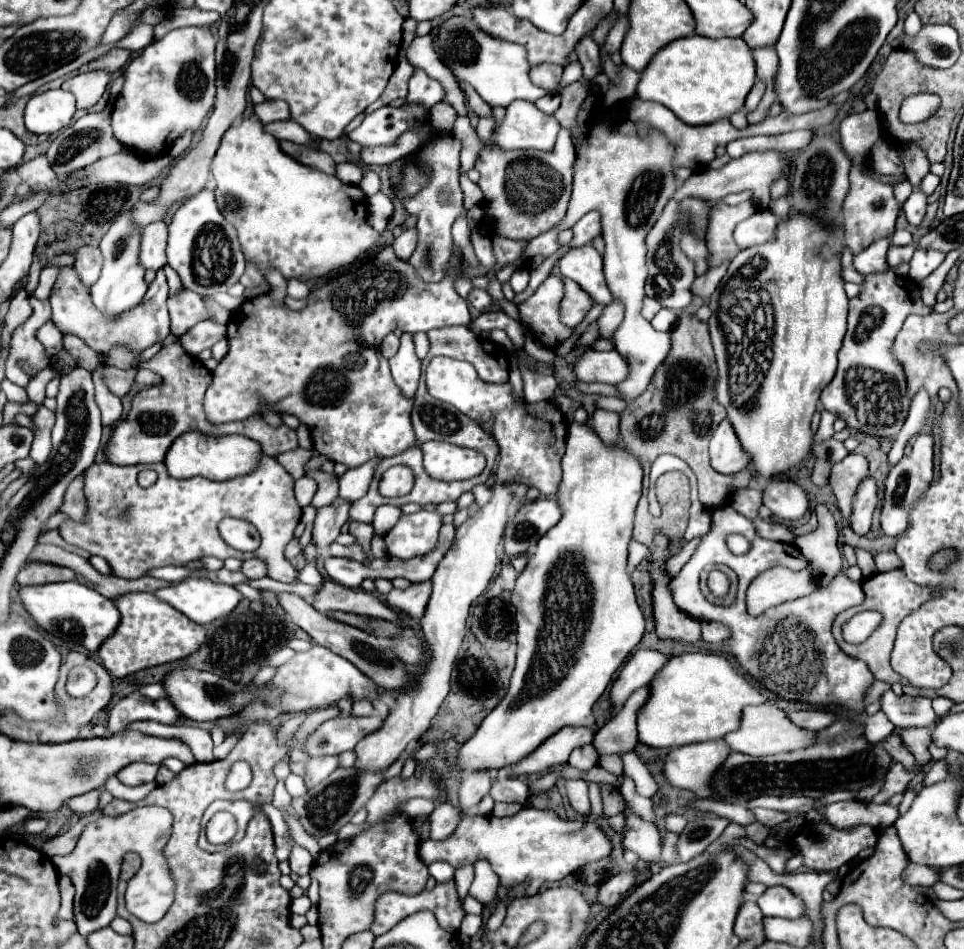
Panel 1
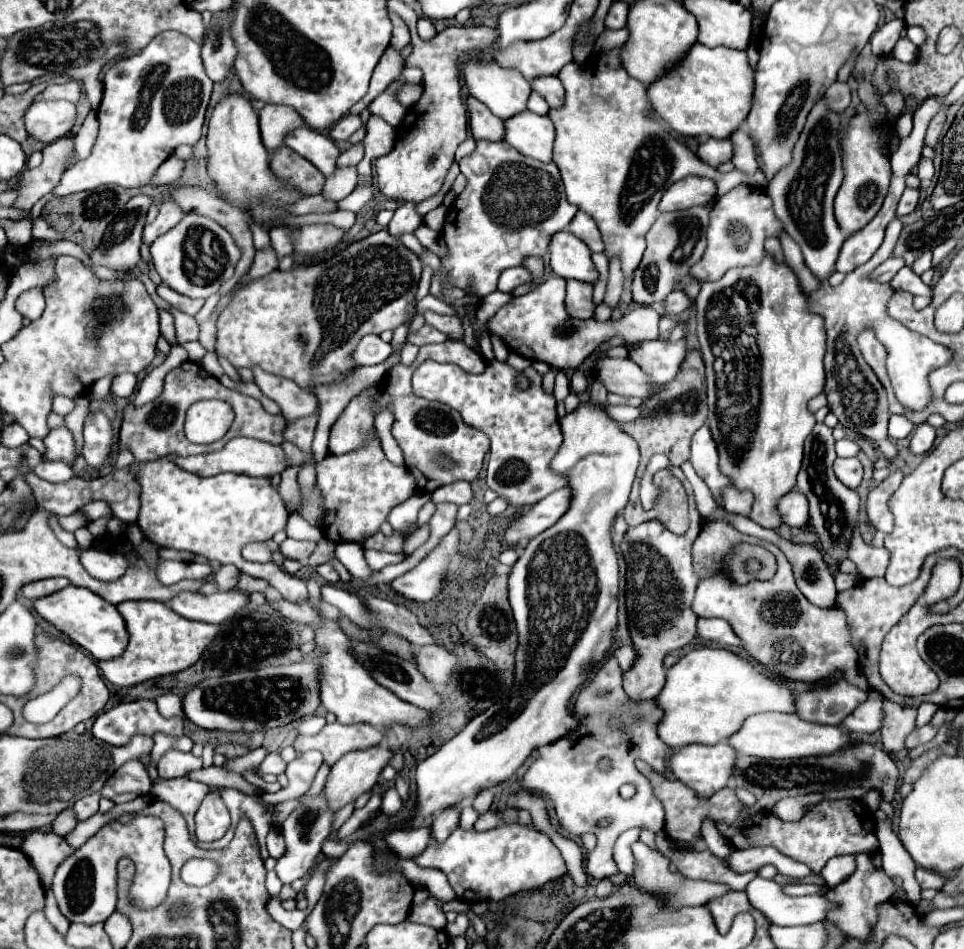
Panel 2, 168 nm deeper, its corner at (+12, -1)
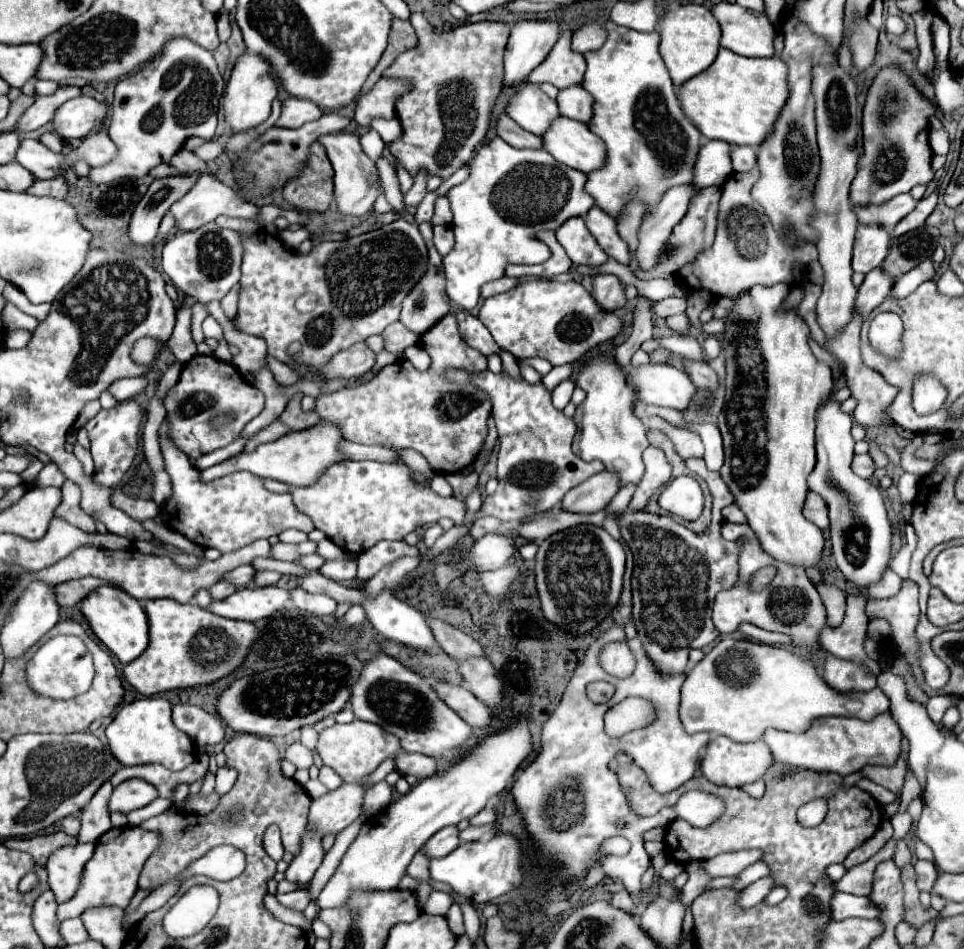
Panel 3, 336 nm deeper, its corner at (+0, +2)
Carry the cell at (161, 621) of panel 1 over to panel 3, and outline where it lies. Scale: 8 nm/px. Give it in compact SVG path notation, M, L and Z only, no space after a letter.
M174 599L144 601L144 611L150 617L150 647L122 669L124 679L142 695L218 681L242 665L252 641L260 637L254 623L224 619L202 607L182 605Z

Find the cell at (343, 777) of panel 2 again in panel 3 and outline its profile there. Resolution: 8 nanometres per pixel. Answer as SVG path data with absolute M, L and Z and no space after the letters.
M364 781L342 783L338 789L332 789L326 795L312 801L308 821L316 825L320 835L336 835L362 813L364 793Z

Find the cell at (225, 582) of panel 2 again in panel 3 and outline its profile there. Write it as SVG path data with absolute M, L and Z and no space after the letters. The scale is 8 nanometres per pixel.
M220 579L214 587L210 587L212 599L224 599L224 597L232 595L234 591L236 591L236 587L234 587L230 581L226 581L226 579Z

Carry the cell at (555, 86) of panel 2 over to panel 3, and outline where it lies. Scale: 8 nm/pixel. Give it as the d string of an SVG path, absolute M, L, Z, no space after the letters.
M566 87L558 93L560 115L588 123L592 115L592 97L582 87Z

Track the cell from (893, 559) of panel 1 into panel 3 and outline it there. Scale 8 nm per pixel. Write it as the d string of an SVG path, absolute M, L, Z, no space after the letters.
M906 525L905 529L906 543L900 547L900 551L896 551L892 557L890 557L890 563L888 563L888 569L892 569L894 573L898 573L902 579L908 577L908 565L910 565L910 557L917 545L917 537L914 528L910 525Z

